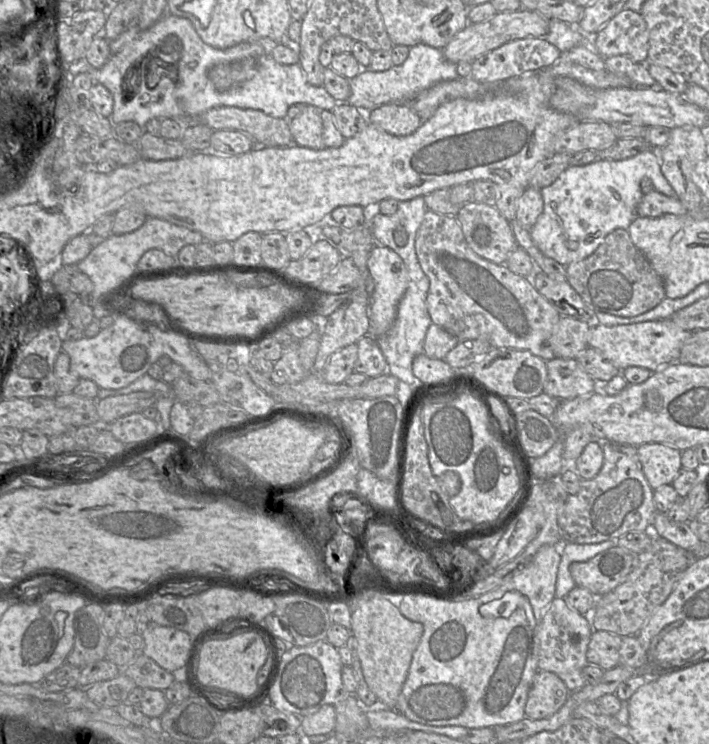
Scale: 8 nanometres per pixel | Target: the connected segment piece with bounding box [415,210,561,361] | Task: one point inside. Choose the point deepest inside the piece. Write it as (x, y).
(471, 297)

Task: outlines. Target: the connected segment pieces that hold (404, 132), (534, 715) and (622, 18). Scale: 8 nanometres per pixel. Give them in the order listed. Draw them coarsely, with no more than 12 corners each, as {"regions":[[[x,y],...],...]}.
{"regions":[[[409,103],[384,104],[366,115],[395,136],[423,123]],[[539,669],[525,716],[552,716],[570,693],[555,673]],[[623,9],[593,37],[603,58],[646,63],[649,31]]]}

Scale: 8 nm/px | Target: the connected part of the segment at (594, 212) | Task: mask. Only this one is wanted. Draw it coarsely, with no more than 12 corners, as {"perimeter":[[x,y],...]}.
{"perimeter":[[652,147],[569,166],[530,229],[564,266],[628,230],[640,183],[676,197]]}

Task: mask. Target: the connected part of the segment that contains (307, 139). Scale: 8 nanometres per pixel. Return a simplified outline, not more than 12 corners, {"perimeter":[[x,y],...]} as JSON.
{"perimeter":[[307,105],[289,120],[293,144],[326,148],[321,110]]}

